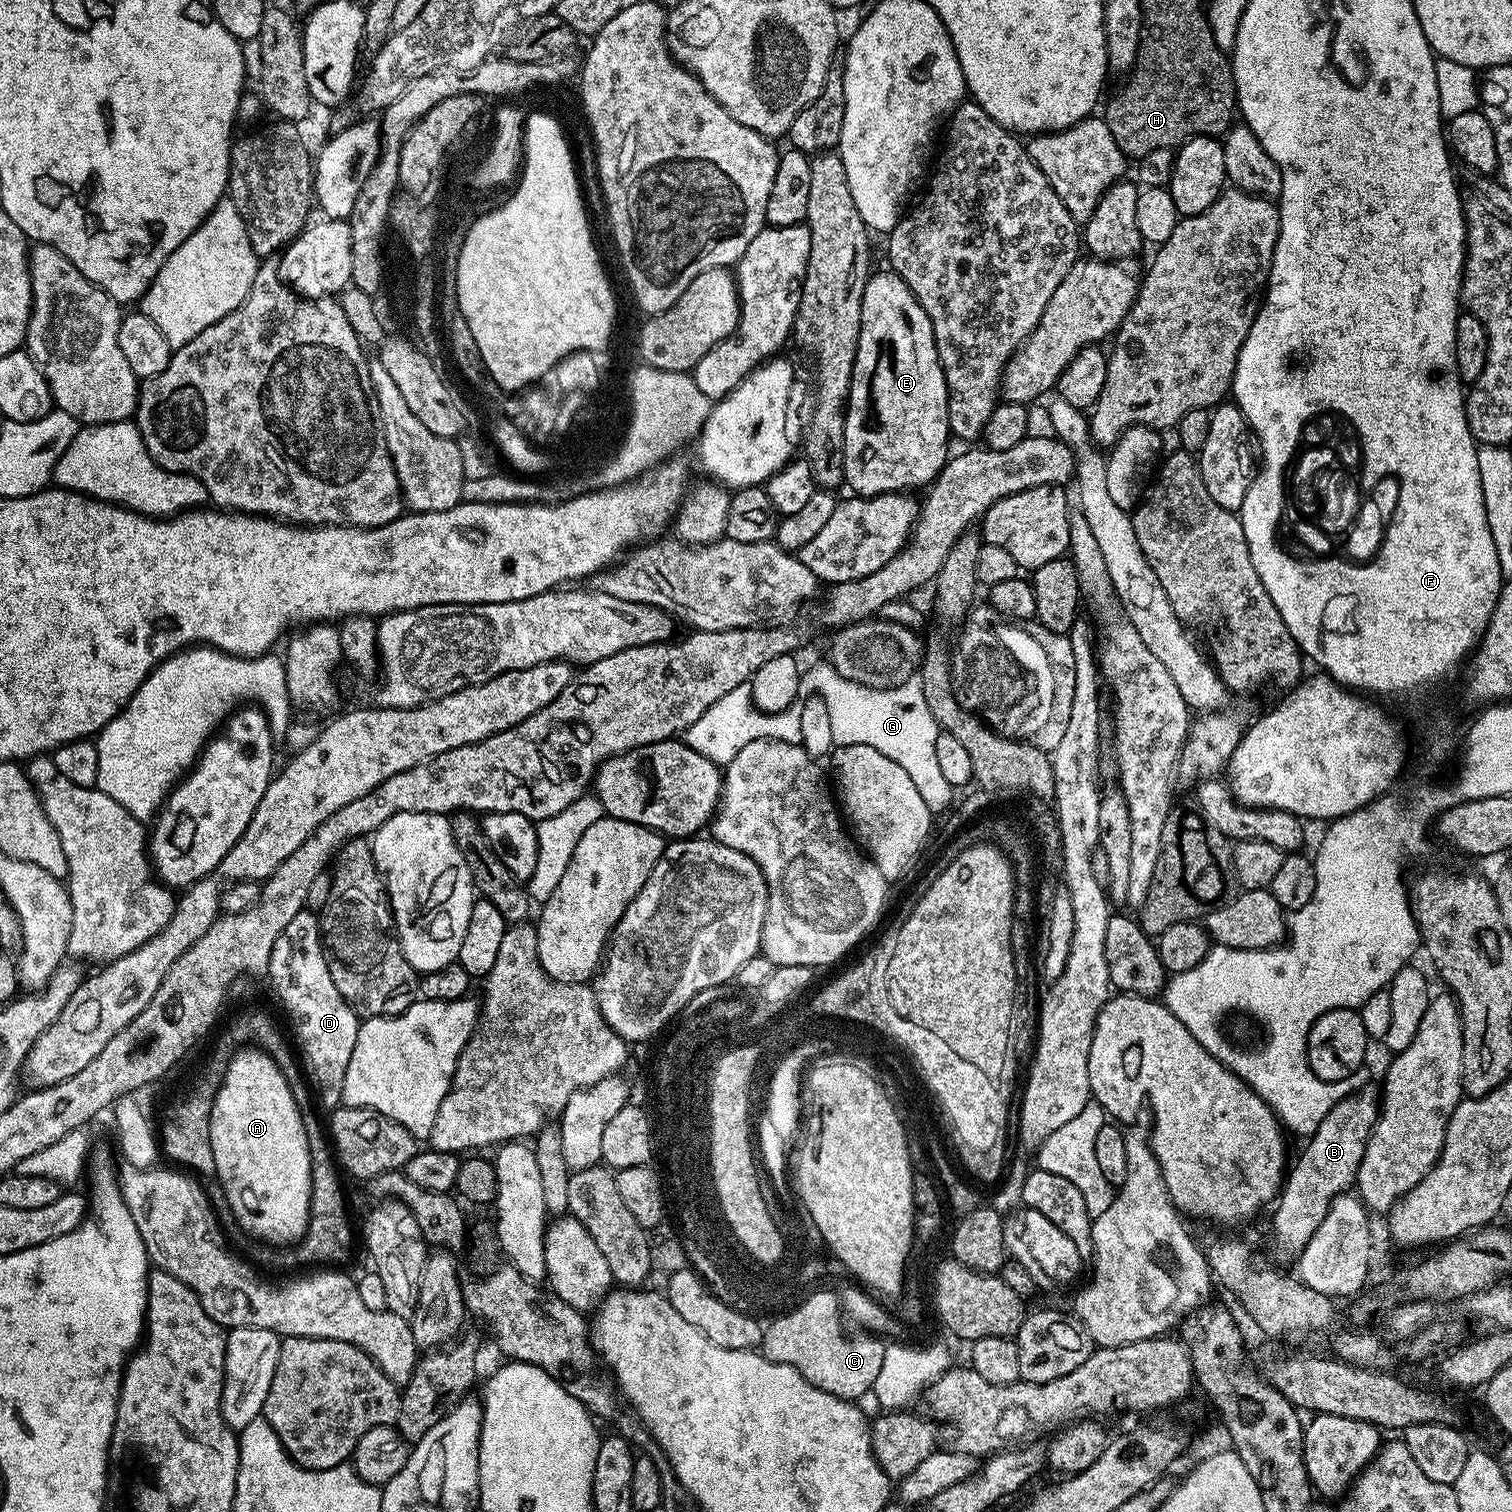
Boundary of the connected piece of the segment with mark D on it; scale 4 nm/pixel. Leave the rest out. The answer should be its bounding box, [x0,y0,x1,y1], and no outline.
[267,910,362,1110]

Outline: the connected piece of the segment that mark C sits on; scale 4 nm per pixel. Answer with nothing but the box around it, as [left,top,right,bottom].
[762,1291,885,1402]

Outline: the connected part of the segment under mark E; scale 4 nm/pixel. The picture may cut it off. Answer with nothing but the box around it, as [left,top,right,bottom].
[844,270,950,496]

